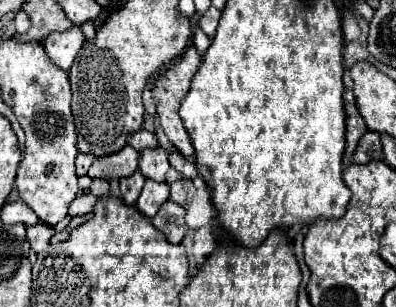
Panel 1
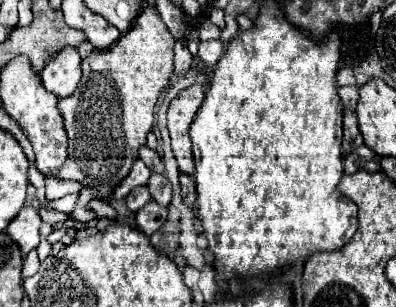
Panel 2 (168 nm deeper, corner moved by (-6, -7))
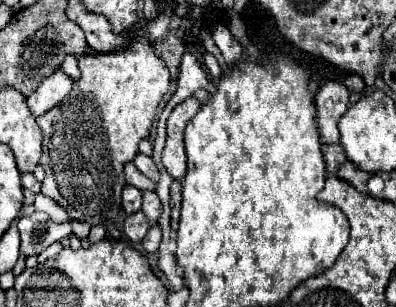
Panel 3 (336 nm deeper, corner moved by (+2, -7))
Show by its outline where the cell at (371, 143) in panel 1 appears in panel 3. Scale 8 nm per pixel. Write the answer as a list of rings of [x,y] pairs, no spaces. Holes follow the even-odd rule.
[[[332,144],[332,146],[324,146],[324,160],[326,160],[326,170],[328,174],[336,174],[340,170],[342,164],[348,162],[344,148],[340,144]]]

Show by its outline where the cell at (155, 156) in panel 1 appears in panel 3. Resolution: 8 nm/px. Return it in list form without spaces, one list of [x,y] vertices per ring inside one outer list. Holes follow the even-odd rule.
[[[144,190],[142,196],[144,196],[142,210],[144,210],[144,214],[148,216],[150,224],[156,224],[156,220],[160,218],[160,212],[162,212],[162,202],[160,202],[158,194],[156,194],[156,192],[150,192],[150,190]]]

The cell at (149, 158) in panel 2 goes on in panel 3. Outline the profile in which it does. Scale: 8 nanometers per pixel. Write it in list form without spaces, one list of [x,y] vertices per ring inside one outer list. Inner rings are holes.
[[[138,154],[138,156],[134,158],[134,166],[136,166],[144,176],[148,176],[148,178],[154,180],[154,182],[158,182],[158,168],[154,166],[154,162],[152,162],[150,156]]]

